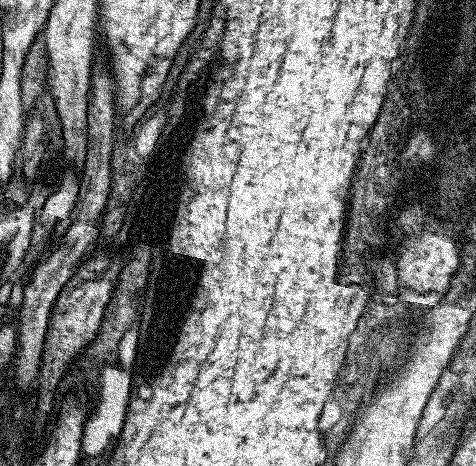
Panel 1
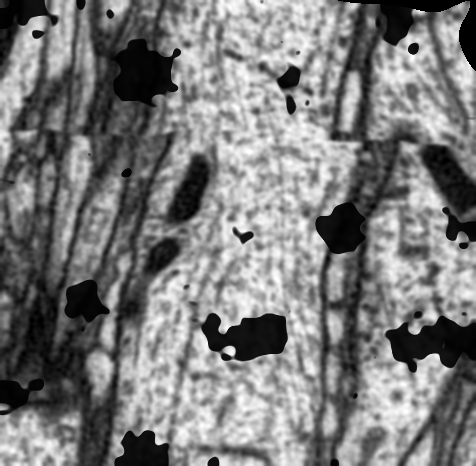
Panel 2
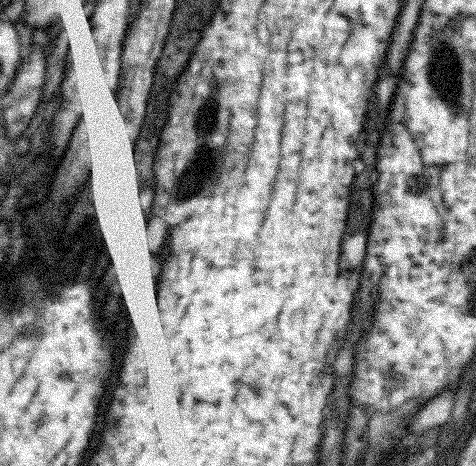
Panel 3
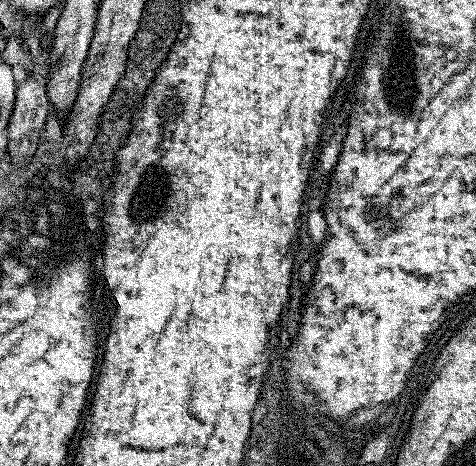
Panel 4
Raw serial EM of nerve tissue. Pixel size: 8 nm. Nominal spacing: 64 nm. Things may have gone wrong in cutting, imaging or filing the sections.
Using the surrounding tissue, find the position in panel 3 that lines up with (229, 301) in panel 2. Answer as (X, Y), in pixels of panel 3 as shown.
(250, 245)

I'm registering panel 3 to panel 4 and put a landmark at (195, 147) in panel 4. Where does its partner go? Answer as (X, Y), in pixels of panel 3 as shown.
(244, 120)

